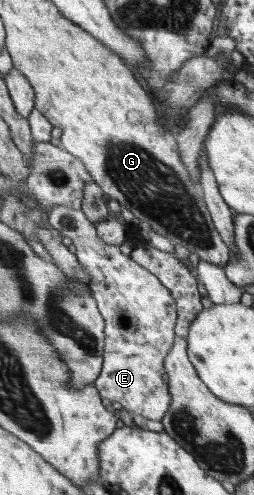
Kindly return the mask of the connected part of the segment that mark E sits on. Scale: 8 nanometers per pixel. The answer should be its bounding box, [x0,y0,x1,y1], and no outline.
[50,205,179,421]

